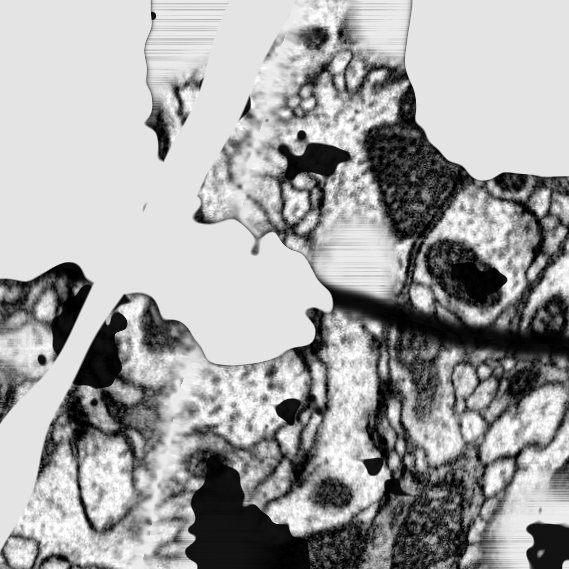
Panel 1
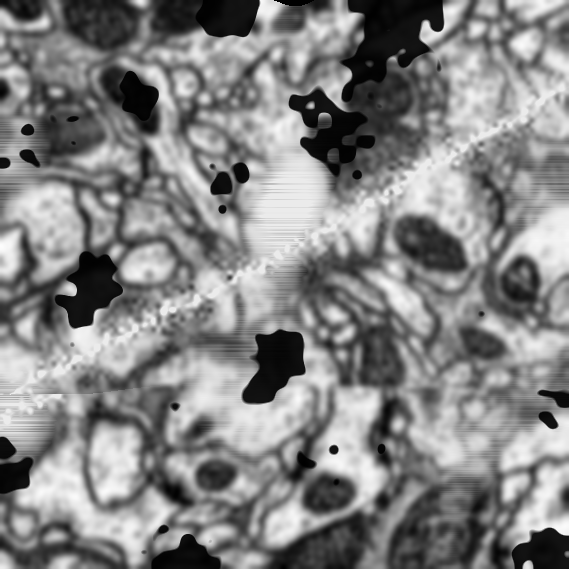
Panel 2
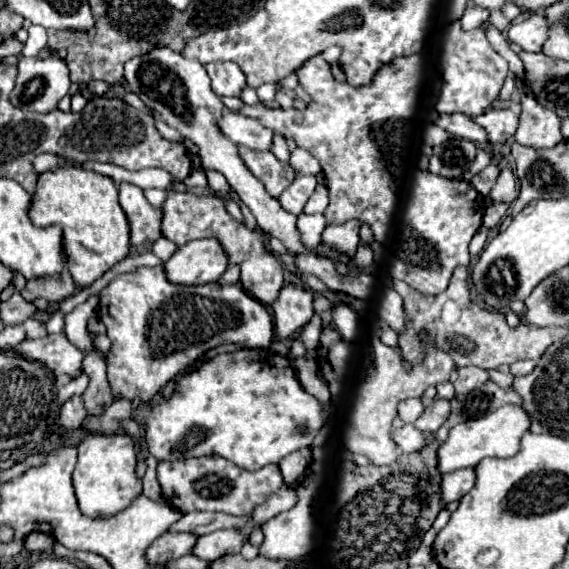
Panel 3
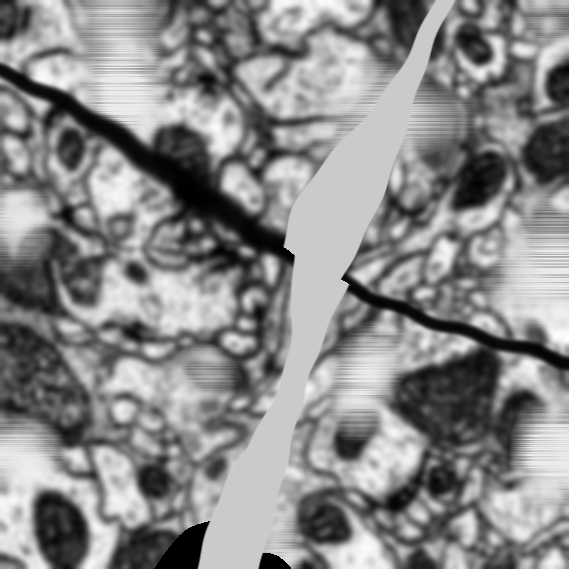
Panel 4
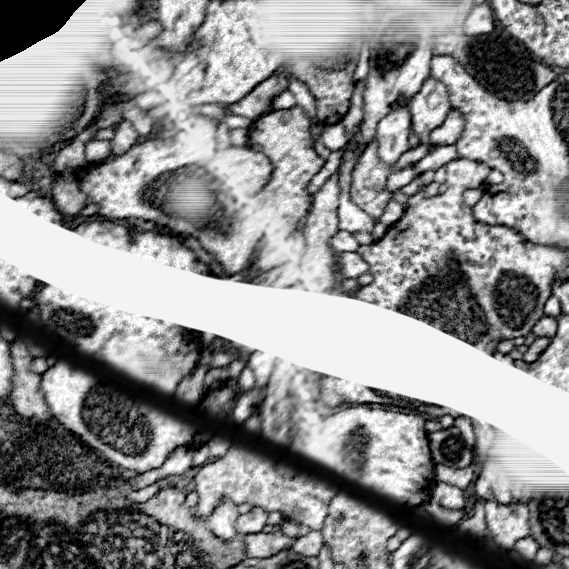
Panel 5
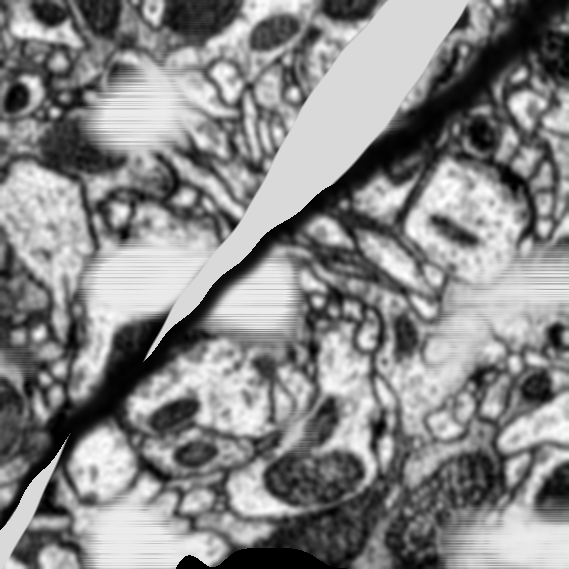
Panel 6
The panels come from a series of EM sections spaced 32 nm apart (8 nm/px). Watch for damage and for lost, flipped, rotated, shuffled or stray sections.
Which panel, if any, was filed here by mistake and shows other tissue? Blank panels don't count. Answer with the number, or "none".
none

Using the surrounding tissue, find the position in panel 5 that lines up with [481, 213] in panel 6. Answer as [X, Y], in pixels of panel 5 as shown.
[386, 469]

